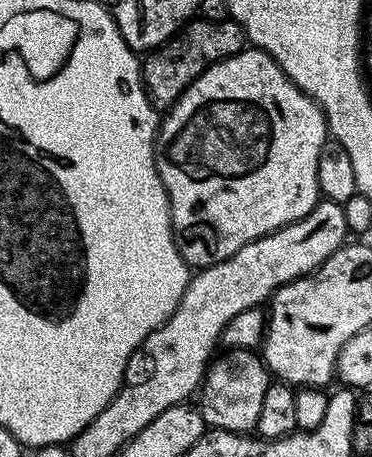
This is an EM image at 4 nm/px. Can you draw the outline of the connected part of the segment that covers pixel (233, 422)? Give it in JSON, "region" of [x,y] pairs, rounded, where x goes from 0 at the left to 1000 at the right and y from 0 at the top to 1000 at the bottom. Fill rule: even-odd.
{"region":[[[688,764],[618,766],[597,777],[597,783],[570,786],[535,856],[535,895],[554,934],[624,950],[688,943],[696,902],[707,895],[707,867],[728,834],[710,781]]]}

